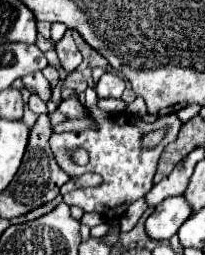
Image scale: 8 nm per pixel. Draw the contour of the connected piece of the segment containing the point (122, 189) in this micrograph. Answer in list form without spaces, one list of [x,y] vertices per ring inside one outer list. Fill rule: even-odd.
[[[92,87],[86,89],[86,103],[84,103],[84,107],[88,109],[88,115],[92,117],[94,127],[78,131],[78,133],[53,132],[52,137],[50,137],[50,149],[54,151],[56,163],[70,177],[80,177],[84,173],[98,173],[102,177],[102,183],[96,185],[96,187],[80,187],[80,189],[74,189],[74,191],[66,193],[64,195],[64,203],[66,205],[78,205],[84,211],[98,211],[106,219],[120,217],[120,215],[126,213],[130,203],[134,203],[136,199],[144,197],[152,189],[152,177],[156,173],[156,165],[158,165],[160,153],[170,141],[176,139],[178,129],[180,129],[182,123],[178,121],[176,115],[166,115],[166,117],[160,117],[156,123],[146,123],[146,121],[138,119],[135,115],[130,116],[128,113],[119,113],[117,115],[106,113],[106,111],[102,111],[98,107],[98,95],[96,95],[96,91]],[[156,129],[164,129],[166,131],[164,139],[156,147],[144,149],[142,147],[142,137],[146,133],[150,133],[150,131],[156,131]],[[76,147],[84,147],[90,153],[88,165],[80,167],[80,165],[74,165],[70,161],[68,151],[76,149]]]

